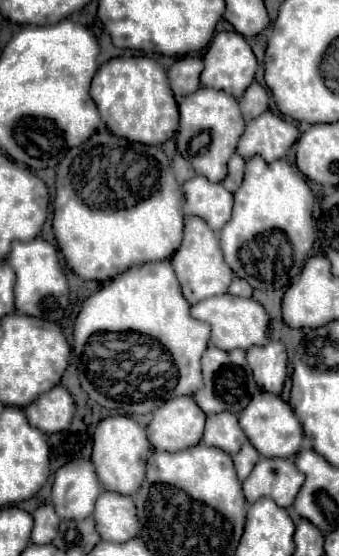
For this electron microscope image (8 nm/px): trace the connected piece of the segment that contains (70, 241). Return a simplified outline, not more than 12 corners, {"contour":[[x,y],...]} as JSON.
{"contour":[[97,131],[57,167],[53,233],[81,279],[171,259],[161,147]]}

